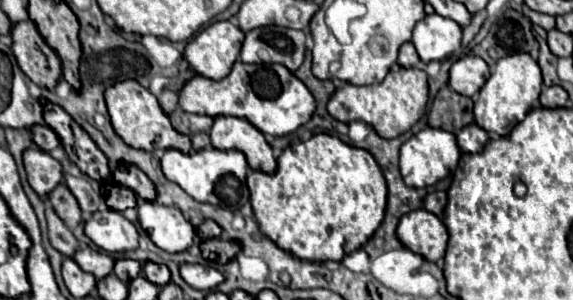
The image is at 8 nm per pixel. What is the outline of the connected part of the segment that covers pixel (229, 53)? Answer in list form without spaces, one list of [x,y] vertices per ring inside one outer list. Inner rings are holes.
[[[220,20],[210,24],[208,28],[204,28],[196,38],[192,38],[184,50],[184,58],[188,60],[190,68],[196,74],[202,74],[206,78],[212,80],[222,80],[224,76],[230,74],[232,64],[238,60],[240,50],[242,50],[242,42],[244,42],[244,32],[238,30],[236,24],[228,22],[228,20]]]

